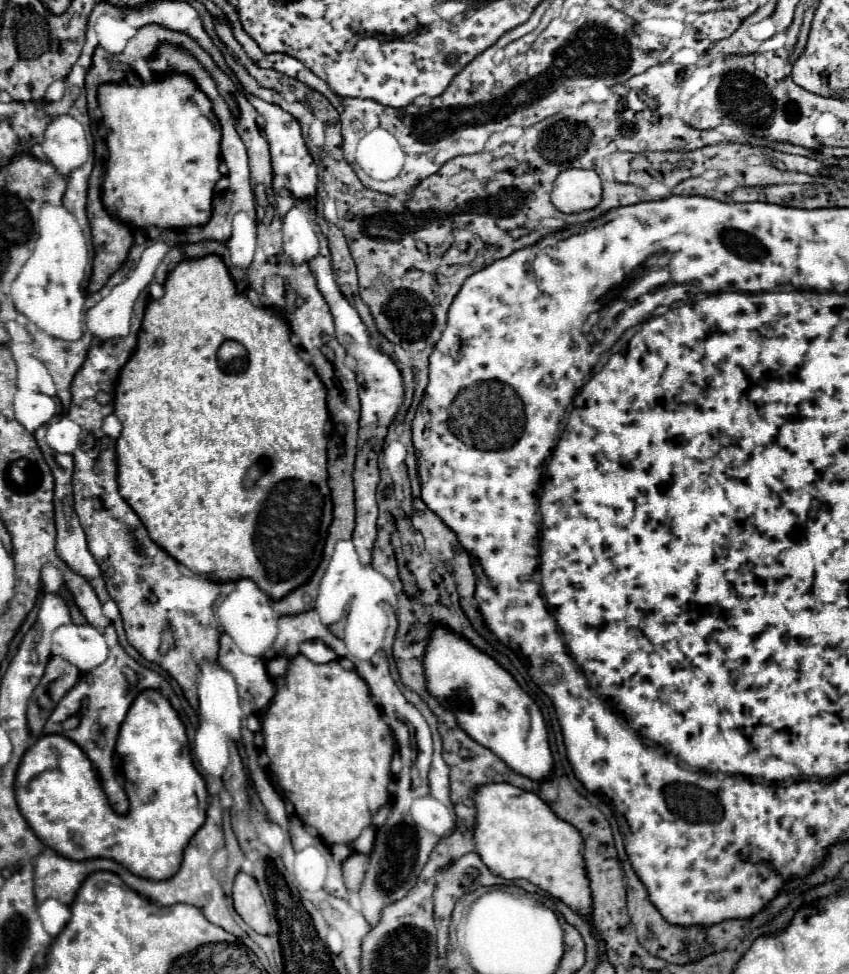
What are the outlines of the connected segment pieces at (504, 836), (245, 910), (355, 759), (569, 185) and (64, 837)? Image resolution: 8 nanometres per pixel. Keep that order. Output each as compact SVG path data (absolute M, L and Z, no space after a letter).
M491 783L479 787L475 793L475 803L477 803L477 829L475 829L477 851L481 859L485 859L485 865L495 875L503 879L527 879L529 883L547 891L551 897L561 899L575 913L583 917L589 917L593 913L591 885L583 859L583 837L577 827L559 819L537 793L523 791L511 783Z
M237 873L233 881L233 903L235 911L243 917L243 921L255 929L257 933L267 933L269 929L269 913L265 899L257 881L247 873Z
M297 655L289 663L287 677L275 683L279 693L263 715L263 737L277 783L283 795L295 805L295 813L303 825L313 827L327 845L351 845L363 829L373 825L371 817L391 799L387 787L391 781L391 759L397 751L393 731L381 719L379 707L371 701L367 683L355 671L343 669L337 661L317 665Z
M567 169L557 175L551 203L563 213L581 213L601 203L601 179L595 171Z
M155 689L141 691L141 695L133 701L133 707L127 711L125 721L121 723L117 737L116 753L125 760L123 773L125 777L125 791L129 797L130 812L117 815L107 801L97 773L92 769L92 763L71 741L63 735L43 735L37 743L25 753L21 767L17 771L15 791L21 815L27 819L33 833L53 851L74 861L94 858L113 859L133 875L165 881L171 879L183 859L183 851L191 837L199 831L205 823L205 807L207 807L207 791L205 781L193 767L193 759L189 755L187 733L185 727L171 707L171 703Z

